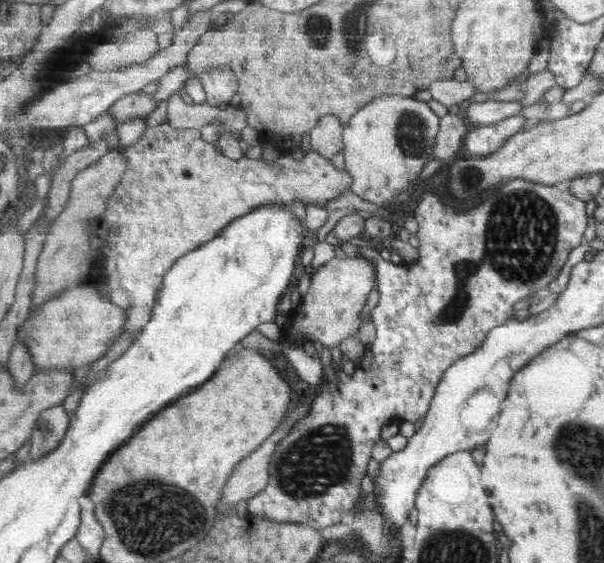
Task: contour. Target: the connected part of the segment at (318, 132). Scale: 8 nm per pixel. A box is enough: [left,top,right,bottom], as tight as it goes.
[310,116,344,158]

